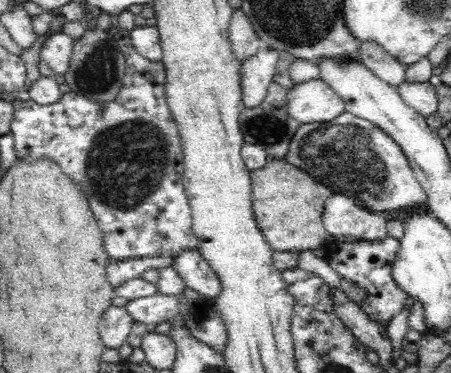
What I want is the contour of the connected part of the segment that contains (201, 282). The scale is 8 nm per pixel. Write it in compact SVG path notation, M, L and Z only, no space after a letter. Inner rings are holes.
M194 248L183 250L173 257L172 267L179 273L187 288L213 299L221 292L221 279L203 255Z

